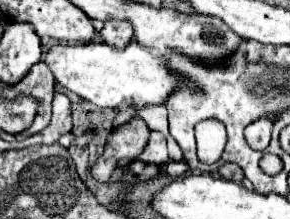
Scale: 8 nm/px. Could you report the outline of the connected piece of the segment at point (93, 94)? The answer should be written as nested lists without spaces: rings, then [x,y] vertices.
[[[135,40],[129,42],[125,50],[115,50],[113,46],[105,46],[103,42],[57,44],[45,54],[45,64],[61,86],[101,108],[121,104],[151,106],[163,102],[179,86],[179,76],[171,74],[153,50],[139,46],[139,42]]]

